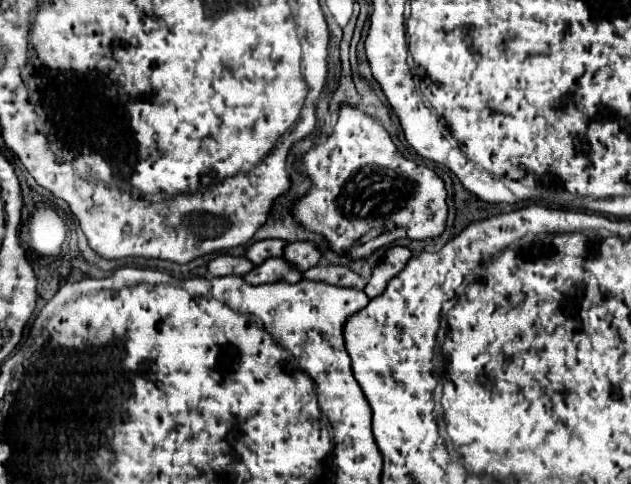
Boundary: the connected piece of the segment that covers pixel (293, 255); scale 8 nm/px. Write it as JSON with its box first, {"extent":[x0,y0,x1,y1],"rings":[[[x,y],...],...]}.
{"extent":[283,242,321,270],"rings":[[[291,242],[285,246],[283,256],[285,256],[285,260],[289,260],[291,264],[295,264],[301,270],[313,268],[321,260],[321,252],[319,252],[317,244],[313,244],[313,242]]]}

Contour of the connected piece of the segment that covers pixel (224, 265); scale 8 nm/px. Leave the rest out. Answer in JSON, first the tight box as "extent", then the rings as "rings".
{"extent":[209,254,253,276],"rings":[[[221,254],[209,262],[209,272],[213,276],[227,276],[227,274],[239,274],[245,276],[247,272],[253,270],[253,262],[249,262],[245,256],[231,256],[231,254]]]}

